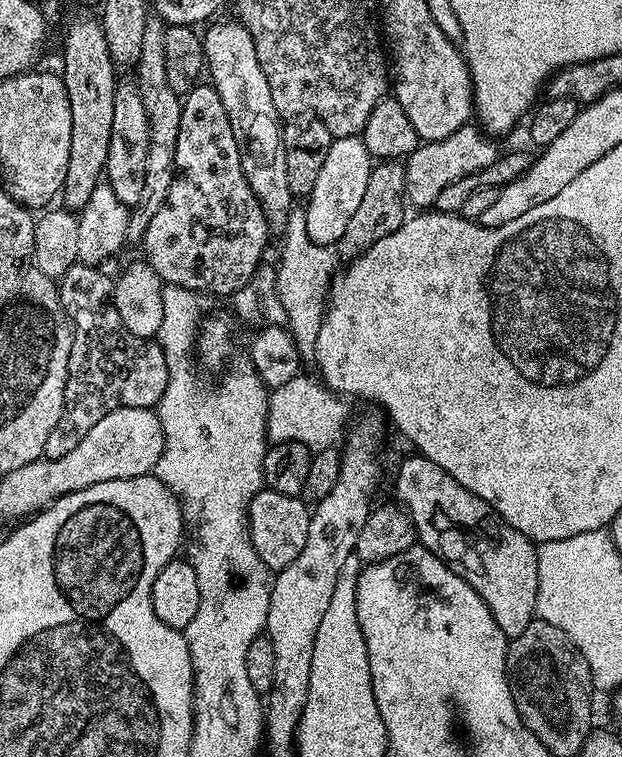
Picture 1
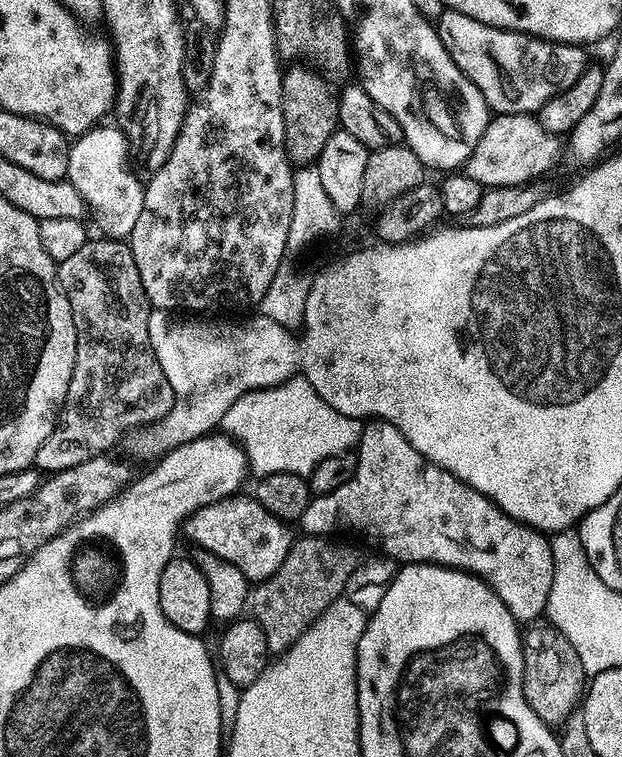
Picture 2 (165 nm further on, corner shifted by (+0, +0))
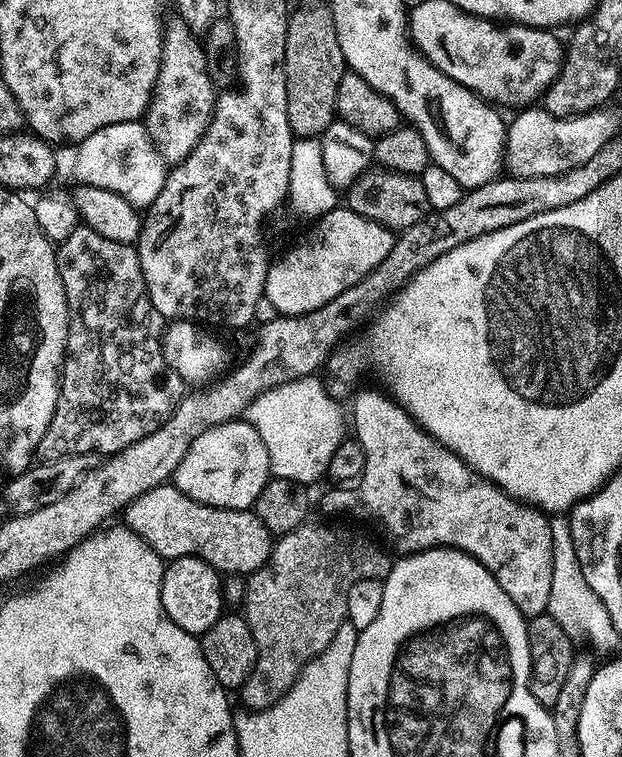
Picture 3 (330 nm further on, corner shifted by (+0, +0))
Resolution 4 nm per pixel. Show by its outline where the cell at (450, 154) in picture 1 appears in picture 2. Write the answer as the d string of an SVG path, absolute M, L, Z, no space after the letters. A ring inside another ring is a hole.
M496 114L489 119L478 146L470 154L466 165L466 174L474 182L483 184L485 189L528 184L535 176L540 176L556 160L560 152L561 141L542 130L535 115L506 116Z

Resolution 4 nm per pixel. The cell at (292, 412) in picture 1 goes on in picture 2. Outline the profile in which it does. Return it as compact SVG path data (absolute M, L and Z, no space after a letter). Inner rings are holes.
M303 374L292 376L273 388L242 394L242 398L222 414L218 428L239 444L249 471L258 478L272 473L309 477L323 458L353 451L364 433L364 424L357 417L334 410Z

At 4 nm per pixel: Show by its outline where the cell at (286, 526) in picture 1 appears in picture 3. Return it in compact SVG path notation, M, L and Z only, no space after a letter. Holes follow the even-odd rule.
M172 482L160 484L154 490L139 496L137 500L129 502L128 507L122 513L122 519L131 532L141 536L165 561L177 560L180 556L197 556L205 560L217 572L221 574L233 572L241 578L258 571L267 562L274 543L272 533L266 530L266 526L262 526L255 511L215 508L209 504L203 504L190 498L182 490L178 490Z

